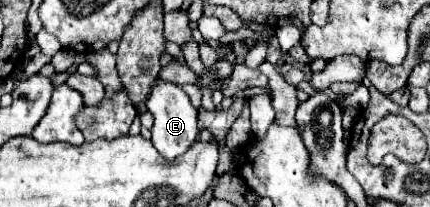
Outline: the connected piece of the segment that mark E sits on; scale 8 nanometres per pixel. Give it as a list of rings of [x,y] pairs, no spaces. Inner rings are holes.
[[[157,80],[157,84],[153,86],[149,100],[147,100],[147,108],[149,112],[155,116],[155,124],[151,128],[153,132],[153,146],[157,148],[157,152],[165,158],[165,160],[175,160],[177,156],[185,154],[189,150],[189,146],[195,142],[197,134],[199,134],[199,126],[197,126],[197,110],[191,106],[189,96],[173,82],[163,82]]]

